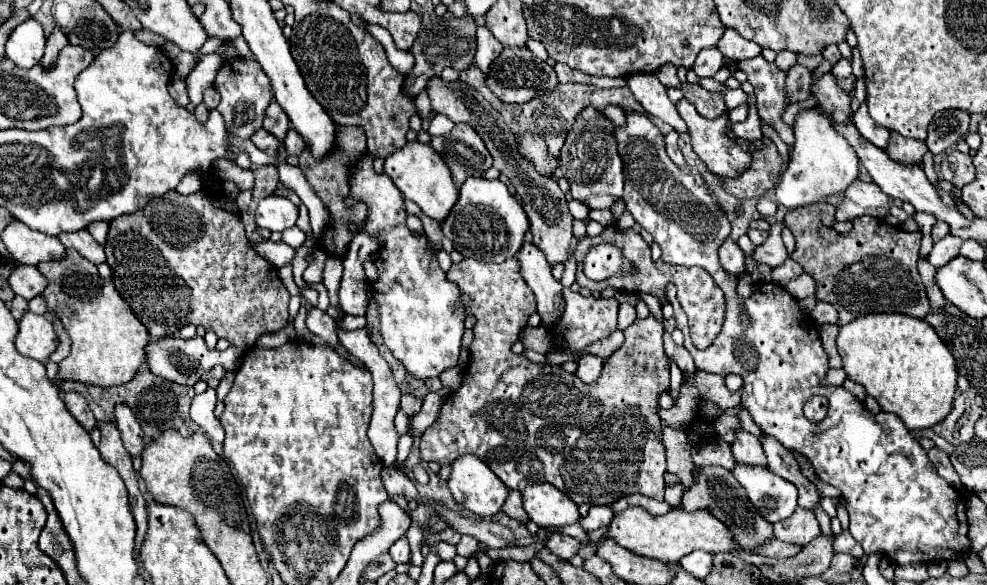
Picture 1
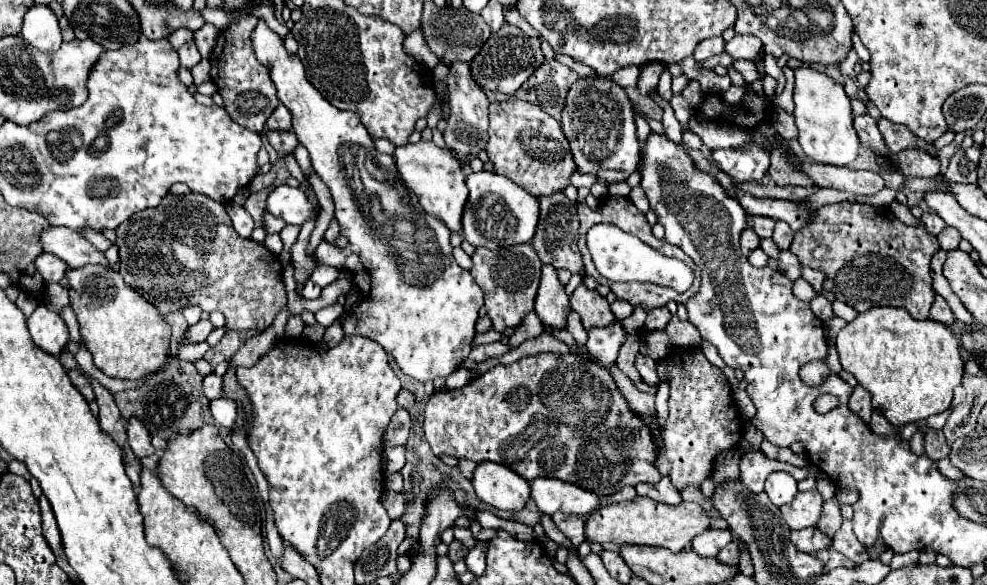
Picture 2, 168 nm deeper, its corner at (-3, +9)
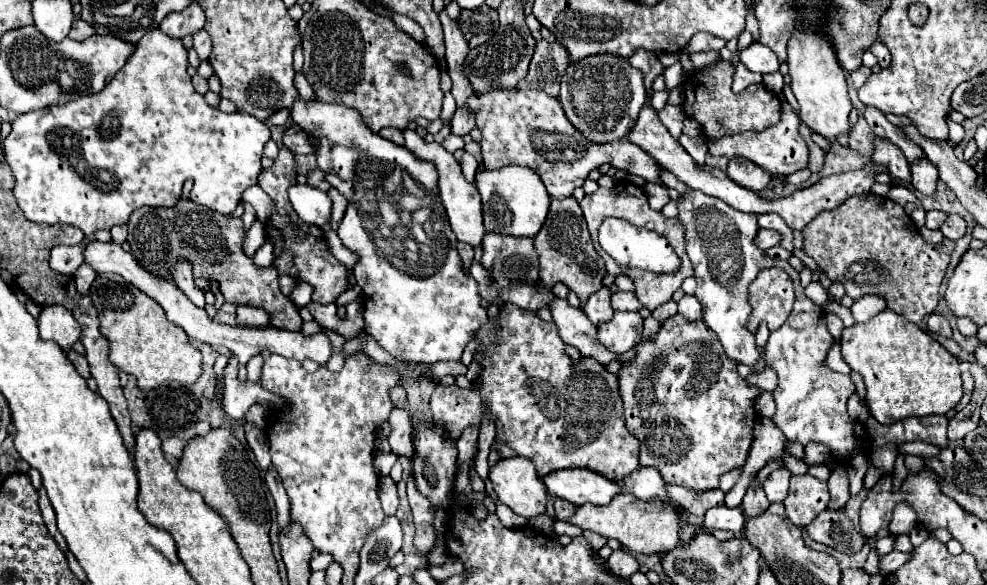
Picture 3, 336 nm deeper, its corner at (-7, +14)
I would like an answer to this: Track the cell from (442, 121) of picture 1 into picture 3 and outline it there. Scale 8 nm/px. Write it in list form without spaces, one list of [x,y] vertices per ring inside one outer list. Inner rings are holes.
[[[450,134],[447,136],[444,141],[441,143],[441,145],[451,153],[456,152],[459,149],[463,149],[465,143],[460,136],[456,136],[454,134]]]

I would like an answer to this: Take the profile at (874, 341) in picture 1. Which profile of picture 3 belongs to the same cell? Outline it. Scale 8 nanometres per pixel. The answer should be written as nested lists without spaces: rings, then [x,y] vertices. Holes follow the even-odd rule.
[[[881,310],[863,324],[853,324],[841,336],[843,360],[863,376],[867,386],[867,408],[879,424],[893,424],[907,416],[929,416],[911,412],[945,414],[963,396],[959,360],[933,336],[903,316]]]

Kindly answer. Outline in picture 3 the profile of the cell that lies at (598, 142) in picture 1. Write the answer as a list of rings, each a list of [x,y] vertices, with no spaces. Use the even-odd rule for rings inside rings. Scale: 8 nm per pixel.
[[[613,54],[589,56],[569,64],[561,82],[559,102],[567,120],[571,120],[587,140],[595,140],[595,144],[627,140],[627,132],[631,132],[631,124],[635,124],[635,116],[639,116],[645,104],[643,74]]]

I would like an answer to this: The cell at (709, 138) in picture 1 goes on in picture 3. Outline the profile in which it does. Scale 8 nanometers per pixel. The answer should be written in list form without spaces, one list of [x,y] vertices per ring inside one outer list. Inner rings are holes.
[[[739,158],[729,160],[727,176],[733,182],[737,182],[749,190],[755,190],[755,192],[763,190],[771,182],[769,172],[763,172],[763,168],[759,168],[757,164],[751,164],[749,160],[739,160]]]

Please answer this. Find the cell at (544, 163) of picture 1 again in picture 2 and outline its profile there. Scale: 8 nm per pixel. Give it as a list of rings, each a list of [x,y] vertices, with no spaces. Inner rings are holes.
[[[521,99],[489,105],[489,141],[485,151],[493,163],[493,173],[507,175],[535,197],[549,197],[557,191],[565,191],[571,183],[571,175],[577,171],[559,121],[541,107]]]

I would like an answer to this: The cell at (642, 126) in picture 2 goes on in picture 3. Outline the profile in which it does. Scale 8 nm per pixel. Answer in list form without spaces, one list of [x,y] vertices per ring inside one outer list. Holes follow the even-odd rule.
[[[664,168],[661,169],[660,178],[665,185],[677,190],[677,192],[685,192],[685,188],[687,188],[674,174]]]

